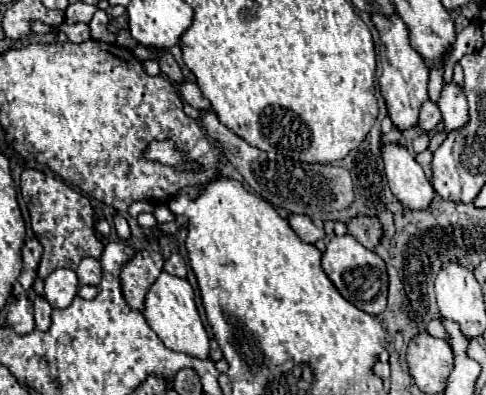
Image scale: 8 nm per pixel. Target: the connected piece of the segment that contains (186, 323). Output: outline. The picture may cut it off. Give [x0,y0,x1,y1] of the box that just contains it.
[144,271,210,359]

